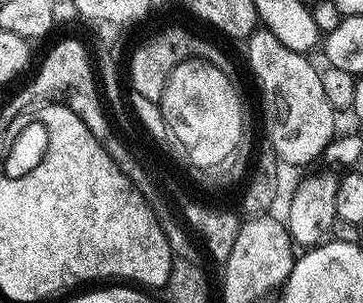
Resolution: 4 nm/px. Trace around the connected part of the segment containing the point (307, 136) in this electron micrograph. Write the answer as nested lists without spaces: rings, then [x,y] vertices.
[[[254,32],[248,37],[248,44],[249,68],[261,87],[262,98],[265,99],[267,141],[274,147],[275,154],[283,163],[304,169],[305,164],[320,161],[329,144],[335,139],[338,120],[331,102],[327,102],[327,94],[323,94],[321,76],[311,66],[308,55],[289,50],[271,32]]]

